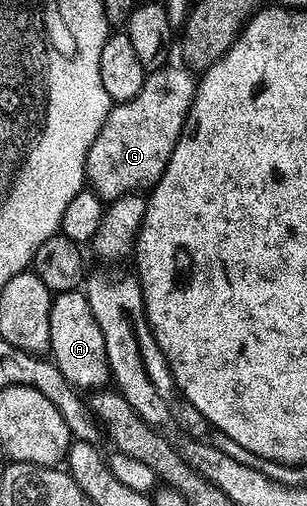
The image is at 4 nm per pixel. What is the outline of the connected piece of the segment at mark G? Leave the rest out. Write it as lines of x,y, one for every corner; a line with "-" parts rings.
166,64
161,70
152,71
136,96
116,103
99,136
95,136
87,154
85,177
93,193
103,200
152,188
167,168
193,106
198,83
192,69
173,65

